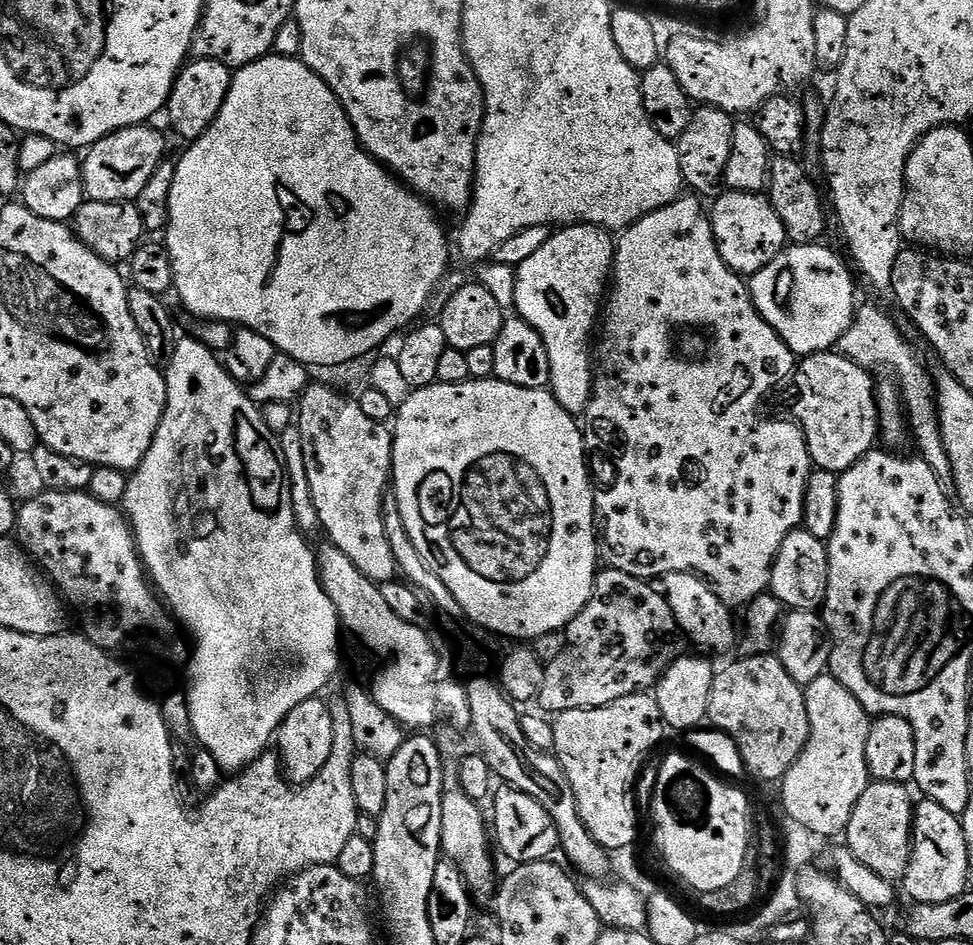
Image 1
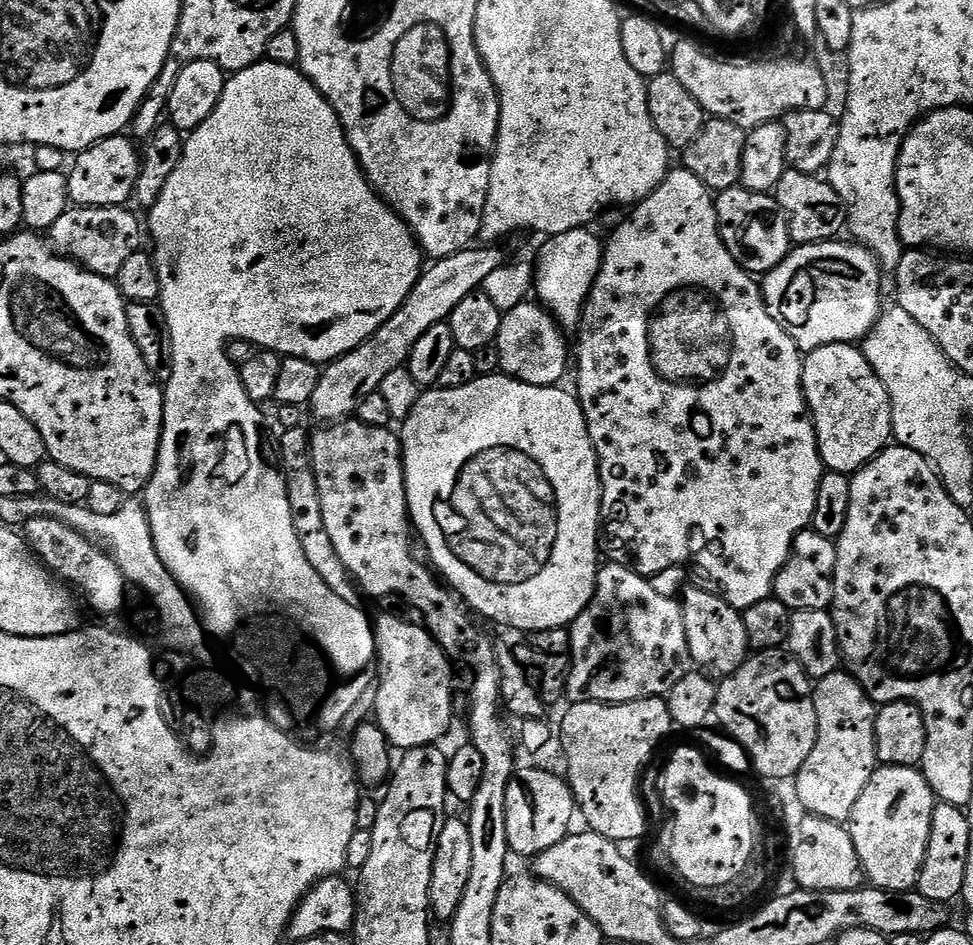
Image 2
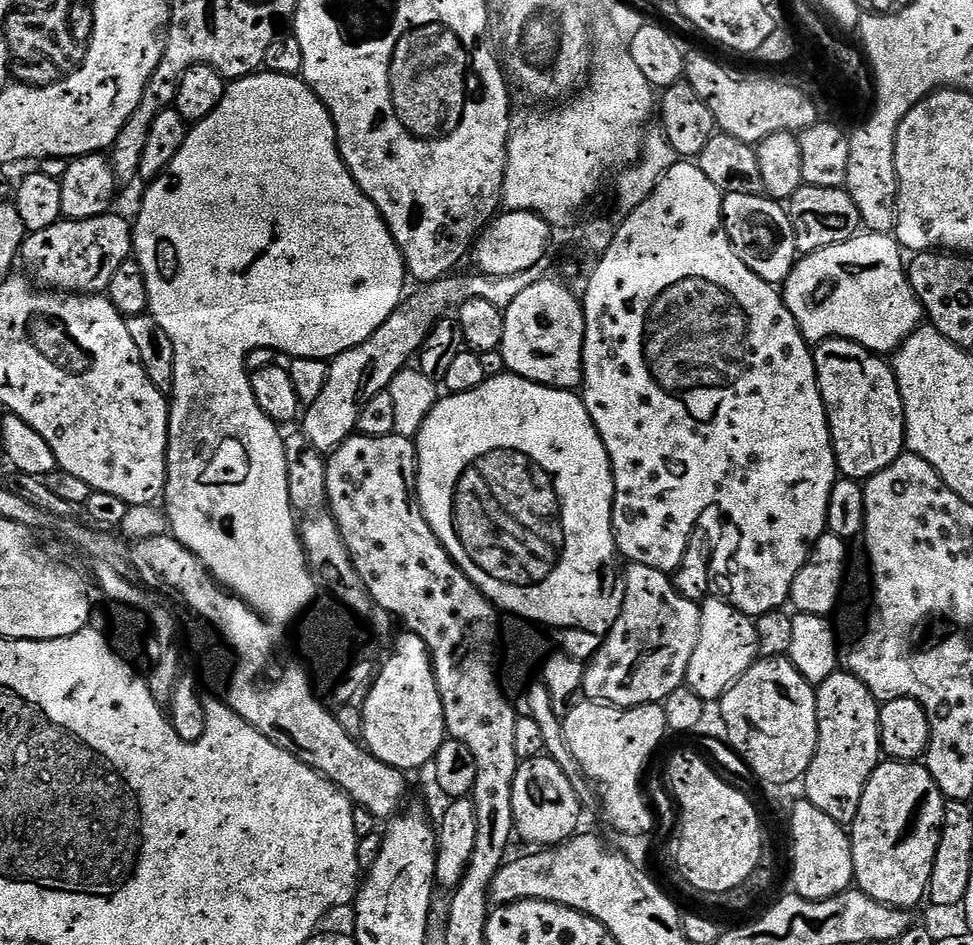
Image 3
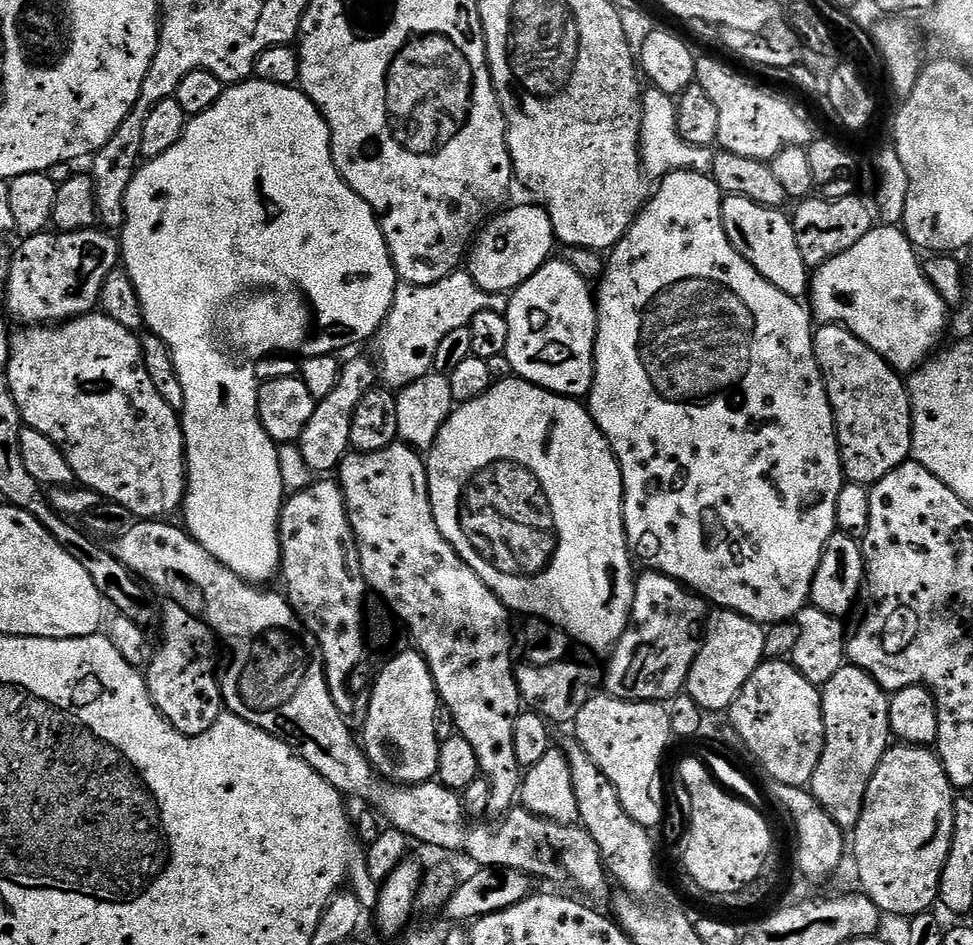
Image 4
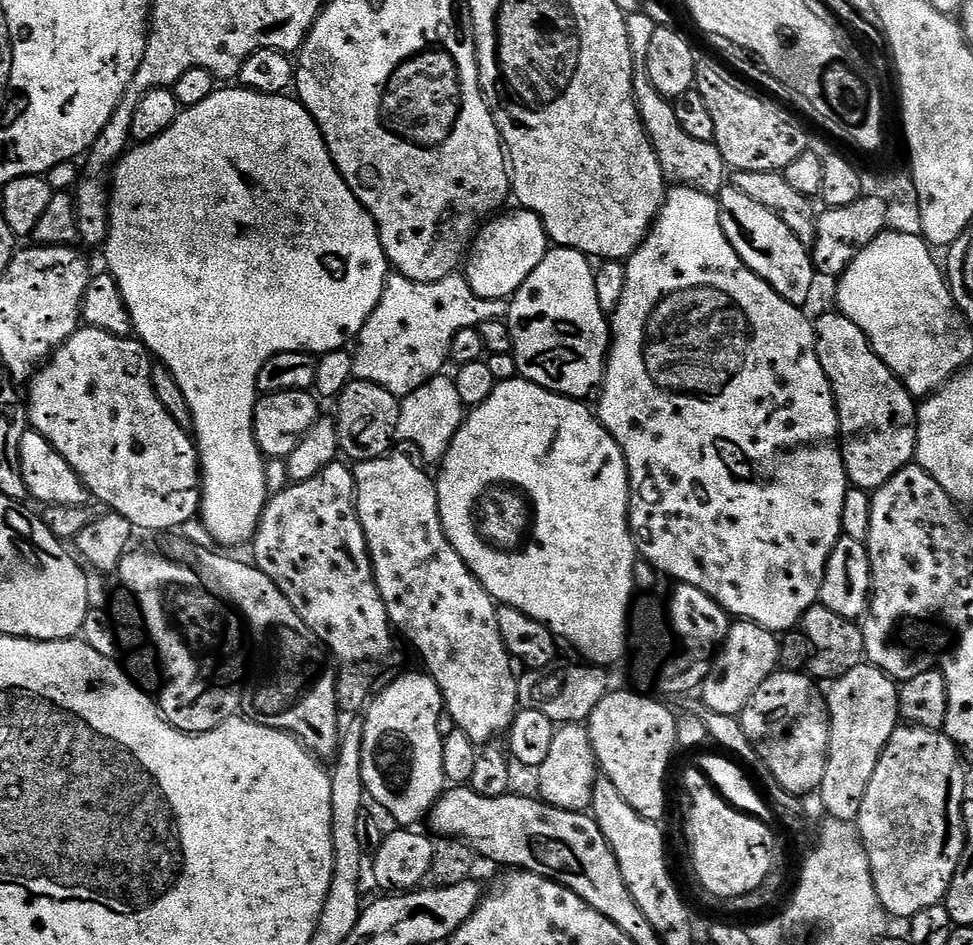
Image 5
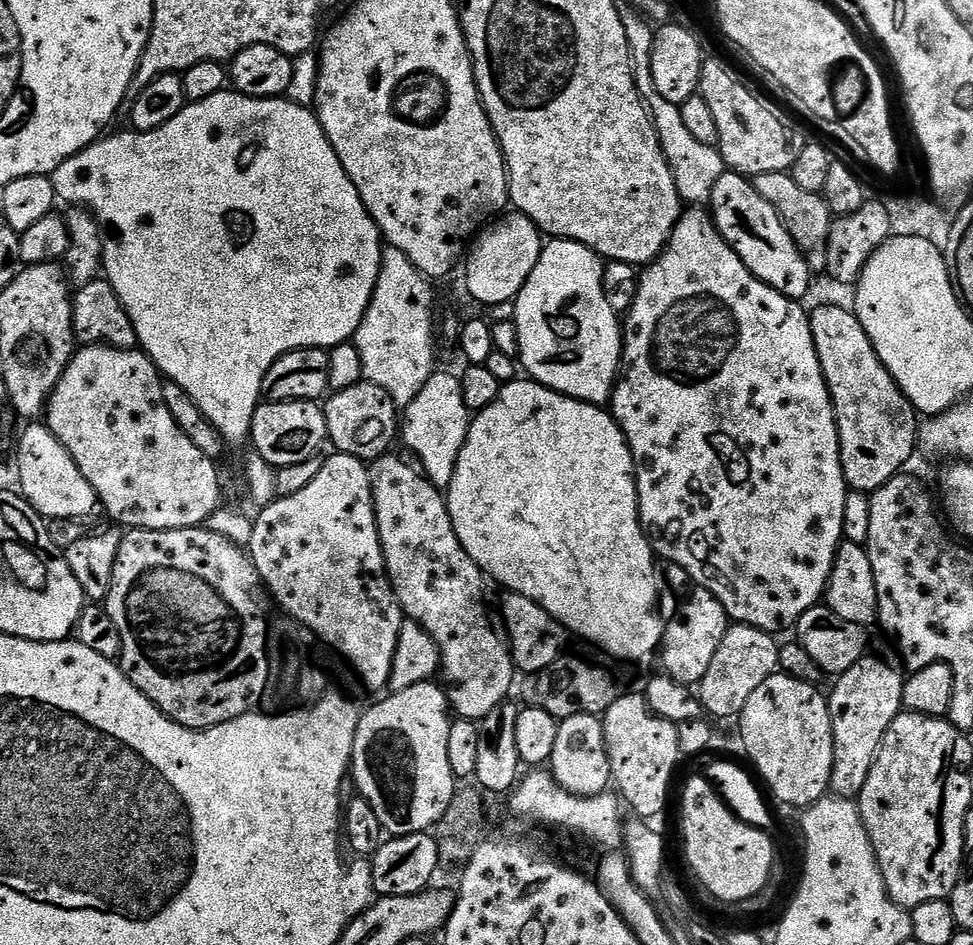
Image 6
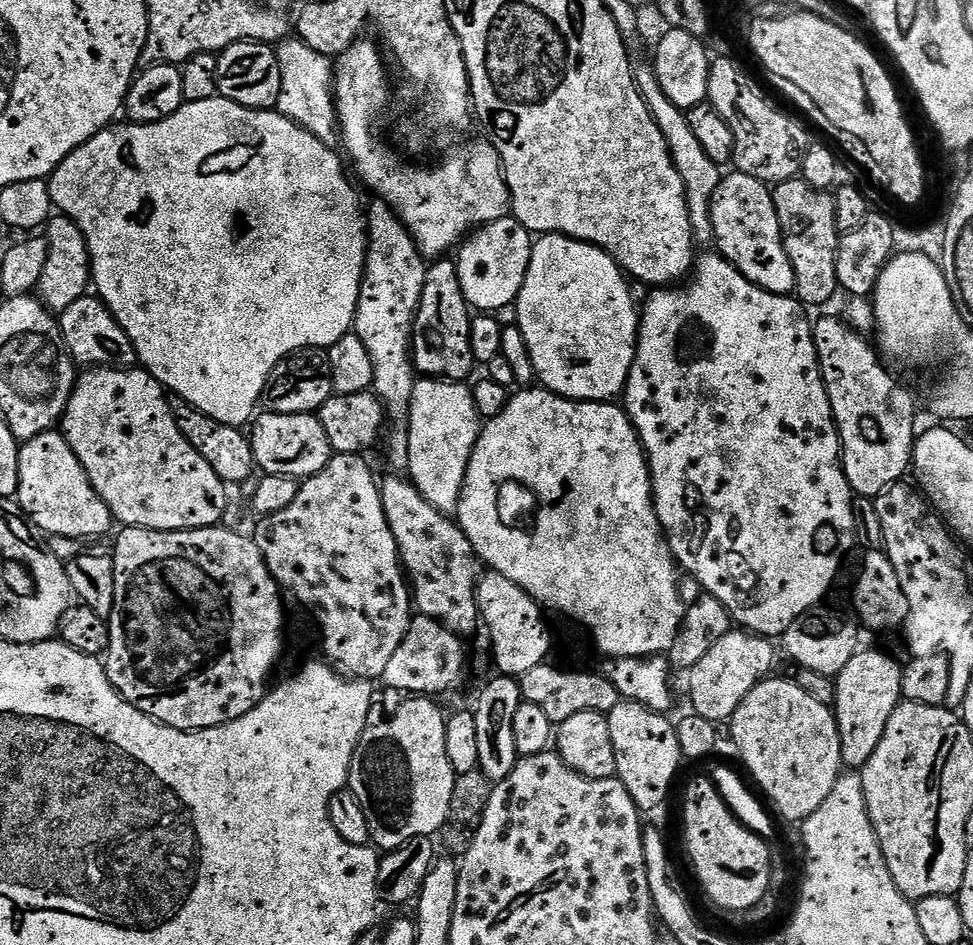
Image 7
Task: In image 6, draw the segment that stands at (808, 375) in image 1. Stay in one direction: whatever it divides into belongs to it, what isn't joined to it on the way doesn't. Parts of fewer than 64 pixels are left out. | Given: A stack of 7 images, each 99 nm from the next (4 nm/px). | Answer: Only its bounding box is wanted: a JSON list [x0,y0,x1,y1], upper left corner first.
[808,304,918,494]

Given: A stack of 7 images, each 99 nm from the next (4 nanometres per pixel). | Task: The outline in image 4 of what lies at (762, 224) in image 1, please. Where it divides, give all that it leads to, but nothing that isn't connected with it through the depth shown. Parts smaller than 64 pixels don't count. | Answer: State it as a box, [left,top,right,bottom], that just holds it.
[722,195,810,298]

